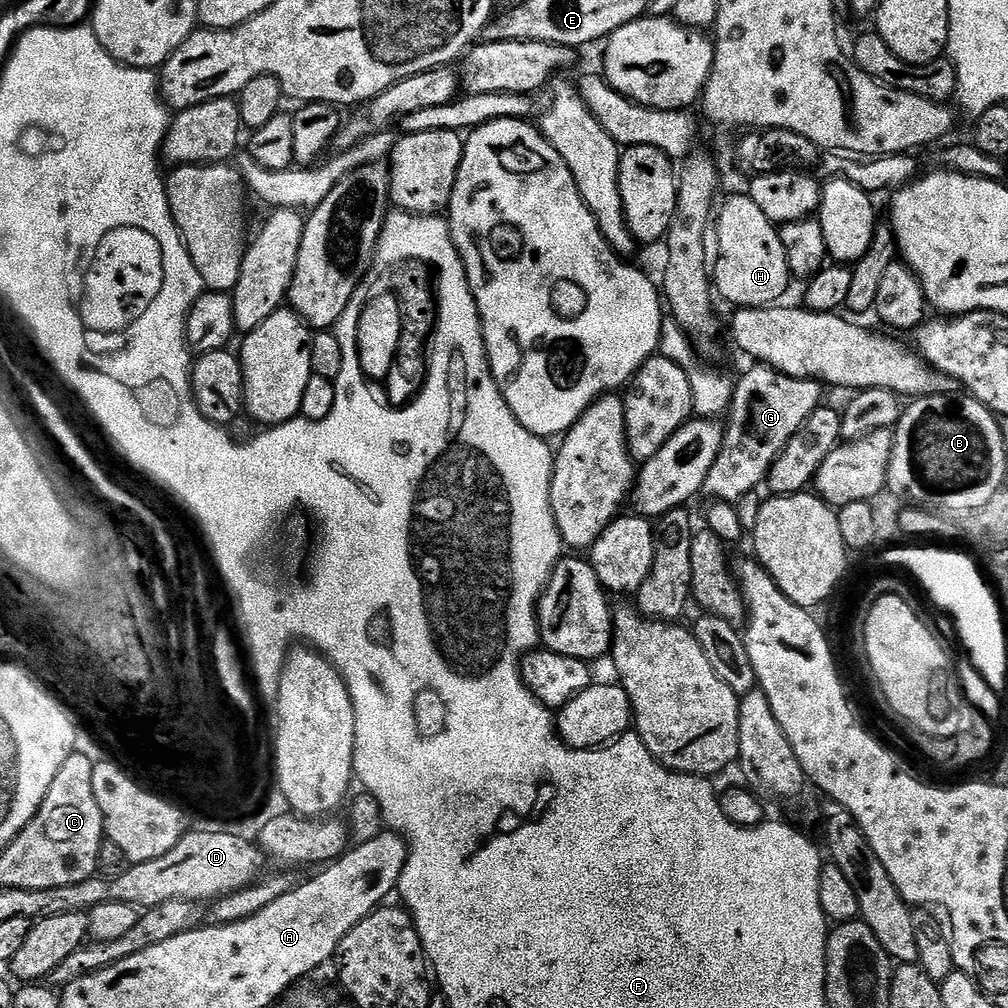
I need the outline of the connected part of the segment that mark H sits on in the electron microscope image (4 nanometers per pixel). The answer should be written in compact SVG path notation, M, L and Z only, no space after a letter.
M740 194L740 196L732 196L724 205L719 205L718 211L714 216L714 240L716 236L716 248L714 244L714 263L710 268L710 280L714 285L715 291L724 300L729 300L730 303L736 304L732 306L739 306L740 308L767 308L775 305L784 296L784 291L788 288L788 280L790 281L790 273L788 270L788 263L786 262L786 250L782 246L782 238L778 231L777 225L770 222L770 218L766 218L766 214L762 214L762 210L758 210L758 206L754 206L754 202L747 194Z

